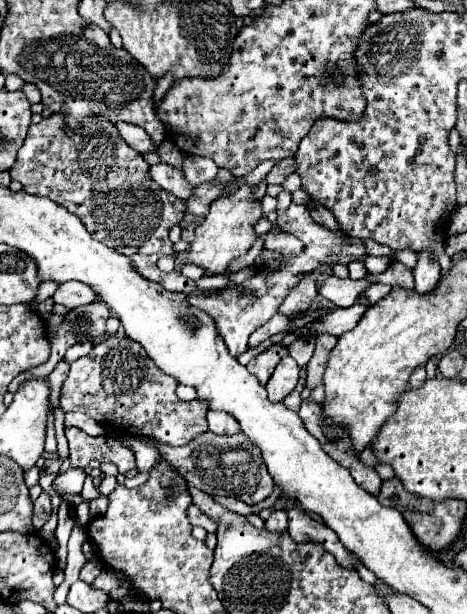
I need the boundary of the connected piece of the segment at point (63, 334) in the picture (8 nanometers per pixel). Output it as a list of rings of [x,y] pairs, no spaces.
[[[93,301],[89,305],[77,307],[65,315],[63,325],[51,339],[51,357],[45,365],[41,365],[37,371],[29,371],[27,375],[39,373],[39,377],[47,377],[53,367],[63,359],[65,351],[81,341],[97,339],[105,333],[105,321],[109,319],[109,307],[103,301]]]

